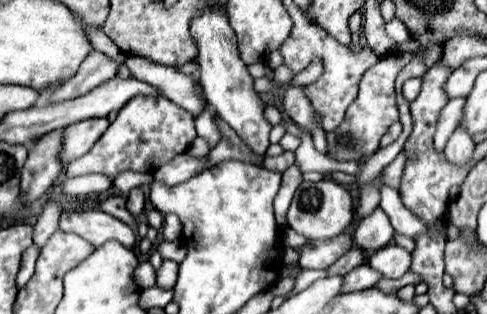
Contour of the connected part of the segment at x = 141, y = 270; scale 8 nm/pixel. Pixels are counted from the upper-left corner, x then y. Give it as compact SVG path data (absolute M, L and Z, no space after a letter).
M149 260L137 264L137 268L133 272L133 280L137 286L155 286L155 270Z

